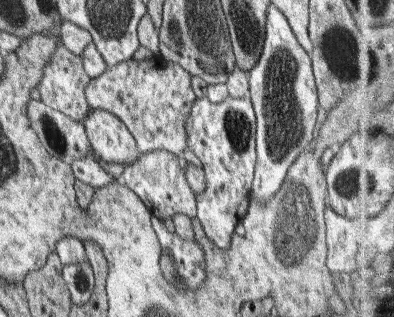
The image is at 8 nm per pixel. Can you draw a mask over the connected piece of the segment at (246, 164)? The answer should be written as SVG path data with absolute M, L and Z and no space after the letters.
M229 95L222 103L214 103L206 96L197 98L191 107L188 119L186 119L187 147L202 162L204 179L207 180L204 192L196 194L197 218L201 221L208 239L220 249L230 247L234 229L243 220L249 208L249 197L251 196L256 164L255 132L255 111L249 96L232 97Z

